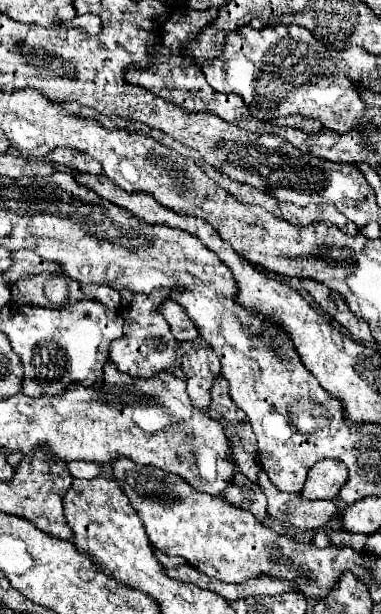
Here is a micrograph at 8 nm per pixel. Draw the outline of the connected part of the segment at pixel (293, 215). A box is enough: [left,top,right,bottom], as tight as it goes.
[279,202,357,234]

